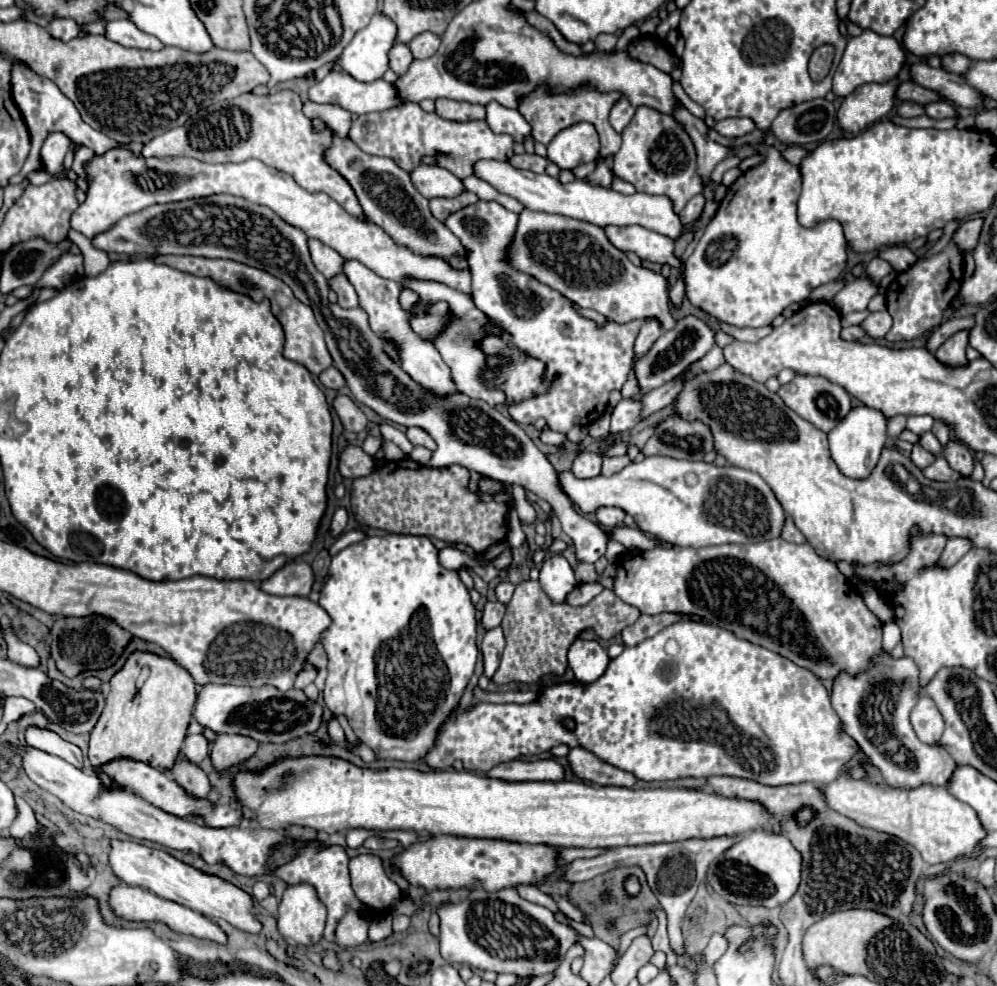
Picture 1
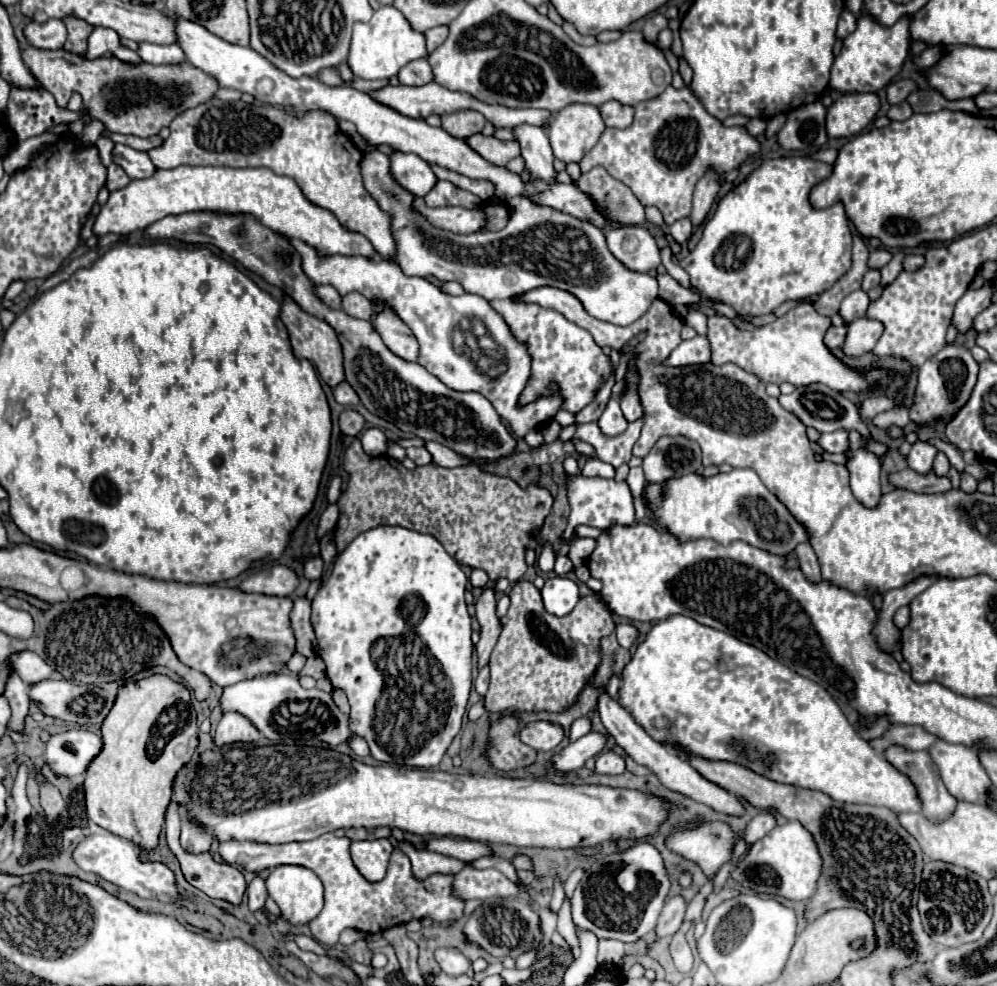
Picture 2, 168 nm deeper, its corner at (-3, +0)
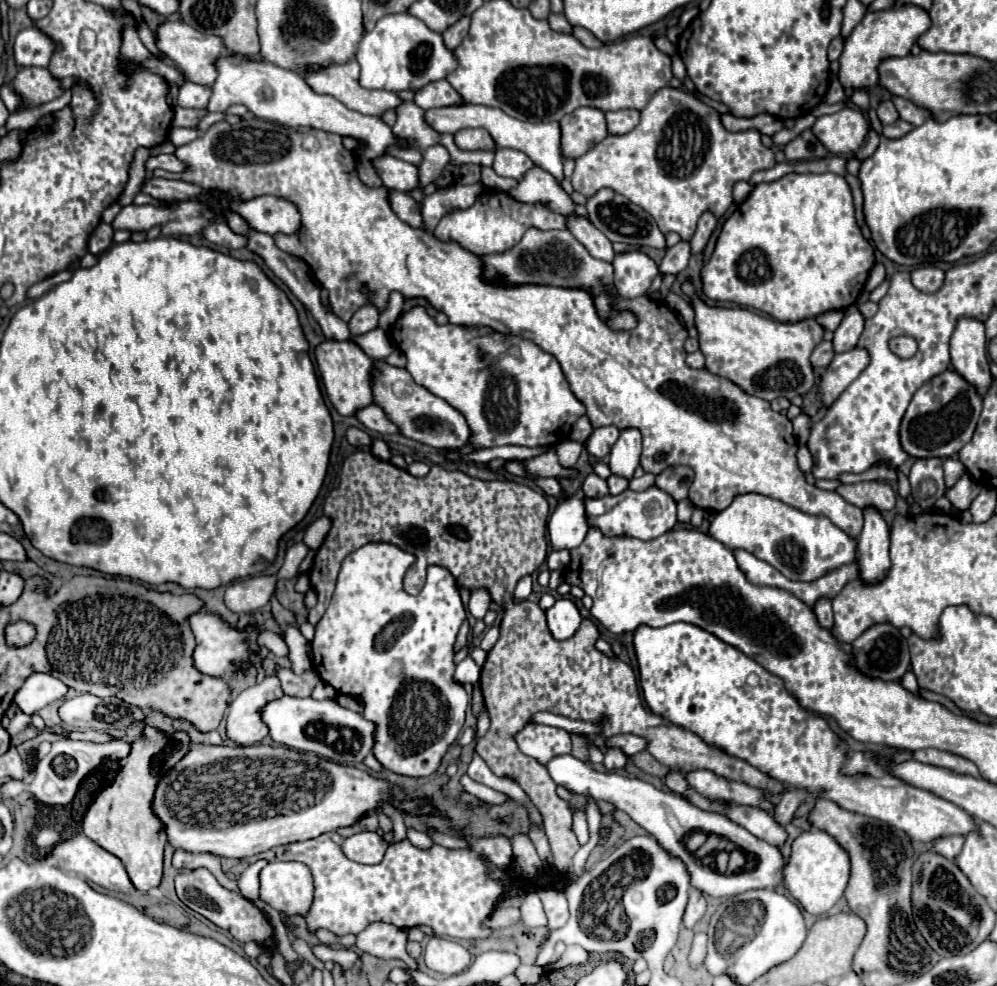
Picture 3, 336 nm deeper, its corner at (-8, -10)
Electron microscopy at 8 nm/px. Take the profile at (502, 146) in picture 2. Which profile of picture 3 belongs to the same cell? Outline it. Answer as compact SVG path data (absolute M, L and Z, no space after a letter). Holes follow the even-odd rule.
M498 149L496 159L494 159L494 171L500 177L514 177L522 179L528 169L532 169L534 163L528 155L516 149Z

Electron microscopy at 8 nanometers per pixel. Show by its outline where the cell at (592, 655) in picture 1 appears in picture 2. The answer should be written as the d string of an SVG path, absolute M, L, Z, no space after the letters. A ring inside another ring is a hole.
M599 687L599 693L597 693L597 713L601 717L601 723L605 725L605 729L609 731L609 735L617 741L617 745L621 745L625 749L625 753L637 761L639 765L645 765L649 767L659 779L661 783L671 789L671 791L679 791L695 801L701 801L721 813L729 813L729 815L743 815L743 807L741 803L737 801L737 797L733 797L731 793L727 793L725 789L713 785L711 781L703 779L683 757L679 757L673 749L667 749L665 745L659 745L657 741L653 741L635 721L633 717L607 693L605 687Z

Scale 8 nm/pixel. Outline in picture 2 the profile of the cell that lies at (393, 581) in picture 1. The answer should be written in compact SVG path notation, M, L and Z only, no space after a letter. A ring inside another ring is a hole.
M375 527L361 535L357 535L343 551L337 555L333 563L333 571L319 593L313 597L313 613L311 623L317 635L317 653L323 657L327 669L325 675L331 681L333 689L345 691L351 713L349 713L349 729L363 737L371 749L371 755L383 763L397 763L405 767L421 767L429 769L435 767L441 757L445 755L447 747L451 745L453 737L461 729L461 719L465 713L465 705L471 691L471 673L473 673L473 643L471 643L471 623L473 619L467 613L465 603L465 589L467 589L467 575L463 573L461 565L443 549L443 545L433 537L419 531L411 531L405 527Z

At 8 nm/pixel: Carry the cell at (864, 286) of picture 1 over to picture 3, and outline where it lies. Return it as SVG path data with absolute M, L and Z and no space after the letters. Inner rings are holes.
M852 305L844 311L844 319L840 323L840 327L834 331L834 339L832 339L832 347L834 353L844 353L856 347L858 339L860 339L860 331L864 329L864 317L858 313L858 309Z

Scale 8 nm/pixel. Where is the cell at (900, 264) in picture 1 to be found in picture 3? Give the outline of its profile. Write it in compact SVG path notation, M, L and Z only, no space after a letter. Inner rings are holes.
M918 267L912 271L912 285L922 293L936 293L944 285L944 271L938 267Z

